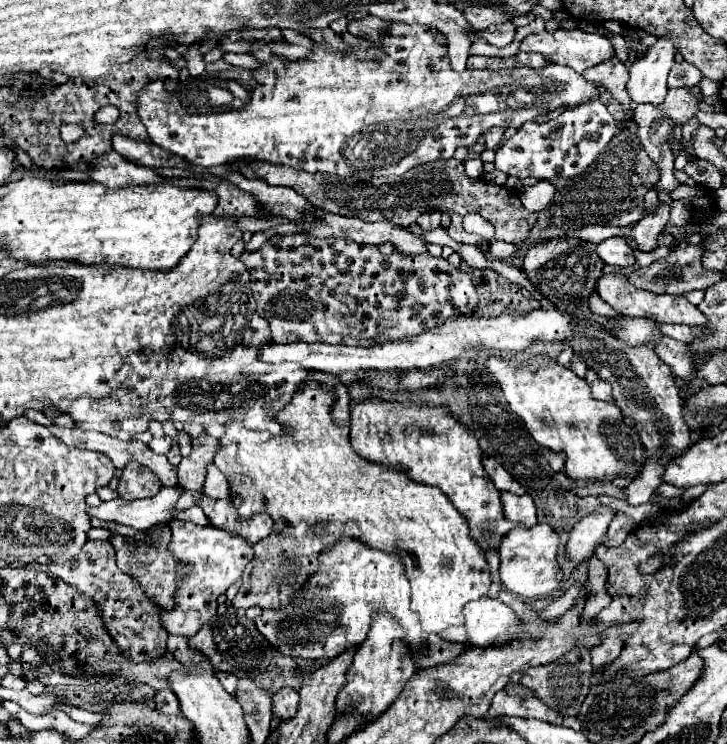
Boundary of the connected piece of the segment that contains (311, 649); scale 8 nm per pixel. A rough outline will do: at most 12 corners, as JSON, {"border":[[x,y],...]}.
{"border":[[342,539],[258,631],[276,651],[334,659],[358,647],[372,613],[410,635],[418,671],[466,645],[418,637],[394,553]]}

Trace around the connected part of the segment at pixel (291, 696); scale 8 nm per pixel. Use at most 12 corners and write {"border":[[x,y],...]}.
{"border":[[280,689],[274,695],[272,715],[280,721],[292,717],[300,697],[296,689]]}

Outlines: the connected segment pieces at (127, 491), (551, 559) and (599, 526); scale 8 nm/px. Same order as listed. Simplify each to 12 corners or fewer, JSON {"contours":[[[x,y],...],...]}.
{"contours":[[[130,461],[118,483],[126,499],[154,497],[160,479]],[[516,525],[500,545],[500,579],[524,597],[562,587],[560,537]],[[608,507],[572,527],[566,555],[574,565],[594,555],[614,513]]]}

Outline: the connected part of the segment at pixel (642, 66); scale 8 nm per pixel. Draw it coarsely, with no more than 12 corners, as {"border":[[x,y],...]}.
{"border":[[660,37],[630,67],[634,103],[660,105],[678,43]]}

